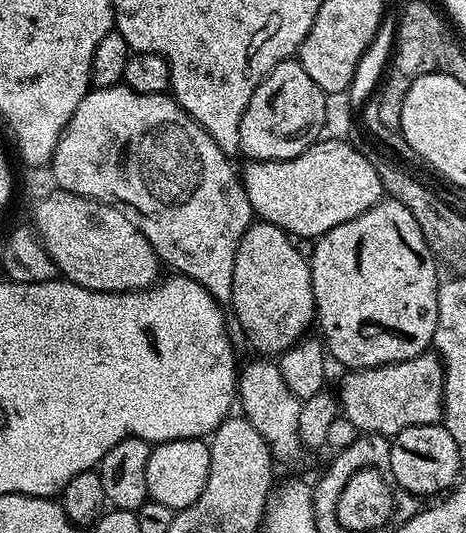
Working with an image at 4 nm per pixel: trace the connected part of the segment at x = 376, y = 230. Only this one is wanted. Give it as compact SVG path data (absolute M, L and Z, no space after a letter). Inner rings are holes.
M382 199L374 207L362 211L362 215L358 215L346 223L338 223L338 227L334 227L320 237L315 238L313 245L316 246L313 247L312 253L310 252L310 264L312 267L314 299L316 300L315 320L318 322L318 329L320 325L321 331L319 330L319 332L322 334L322 340L327 352L330 354L331 360L335 364L337 361L338 364L345 365L343 368L348 371L369 369L370 367L414 359L420 353L429 352L430 346L433 344L435 325L438 323L438 295L442 277L436 274L438 258L432 252L432 248L426 243L426 239L422 235L422 227L418 227L418 219L414 219L414 215L410 215L407 207L391 199Z

